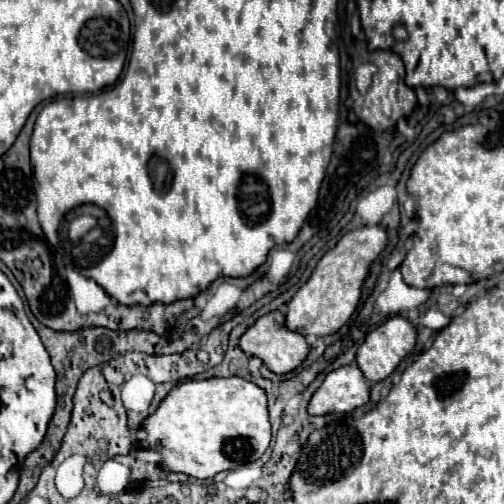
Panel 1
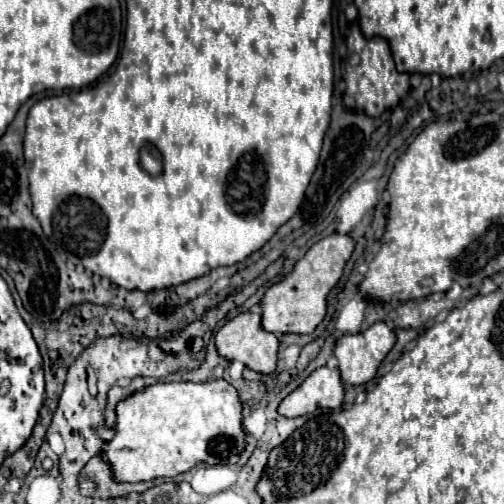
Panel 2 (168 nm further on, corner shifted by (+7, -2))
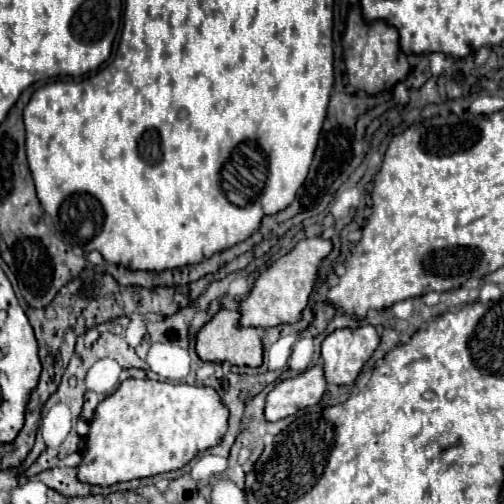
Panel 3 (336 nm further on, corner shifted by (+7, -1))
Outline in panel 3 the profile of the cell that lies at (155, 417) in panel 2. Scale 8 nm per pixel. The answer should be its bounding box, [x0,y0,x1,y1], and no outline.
[78,380,228,486]

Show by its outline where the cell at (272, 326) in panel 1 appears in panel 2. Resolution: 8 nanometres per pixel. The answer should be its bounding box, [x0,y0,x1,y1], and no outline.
[214,313,280,373]

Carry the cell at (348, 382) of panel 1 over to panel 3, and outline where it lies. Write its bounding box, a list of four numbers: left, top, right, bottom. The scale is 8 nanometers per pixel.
[266,366,328,422]

